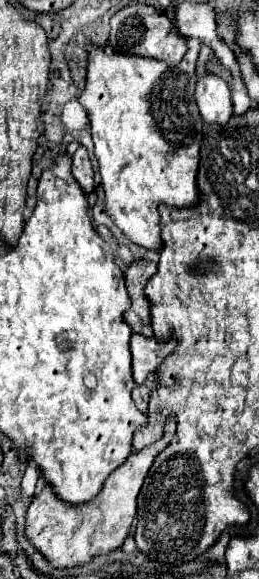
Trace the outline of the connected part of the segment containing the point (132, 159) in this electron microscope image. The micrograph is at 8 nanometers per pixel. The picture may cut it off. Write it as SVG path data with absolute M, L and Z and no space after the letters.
M189 38L187 44L189 50L177 66L169 66L167 62L145 56L127 56L117 52L109 54L101 46L91 46L85 88L77 98L89 114L89 132L93 138L93 154L99 162L99 174L105 186L107 214L133 244L139 244L147 250L161 250L159 204L173 208L191 206L191 202L199 198L195 174L199 166L203 120L195 104L195 62L201 42L197 38Z

